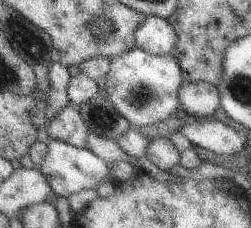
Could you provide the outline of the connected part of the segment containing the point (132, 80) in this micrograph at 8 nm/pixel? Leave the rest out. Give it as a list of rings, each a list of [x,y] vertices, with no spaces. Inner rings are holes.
[[[135,45],[127,53],[112,58],[109,73],[103,81],[103,88],[101,89],[104,90],[102,92],[110,97],[115,109],[130,123],[131,127],[155,128],[161,121],[165,121],[173,115],[182,114],[178,97],[181,86],[185,81],[182,78],[182,69],[179,62],[170,53],[160,56]]]

